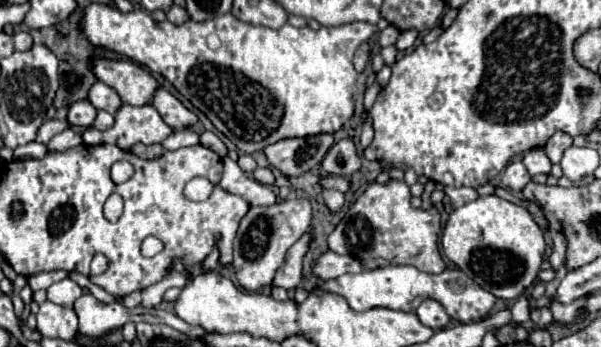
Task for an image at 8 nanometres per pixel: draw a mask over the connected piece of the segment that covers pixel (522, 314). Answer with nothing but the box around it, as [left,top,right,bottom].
[512,295,530,323]

